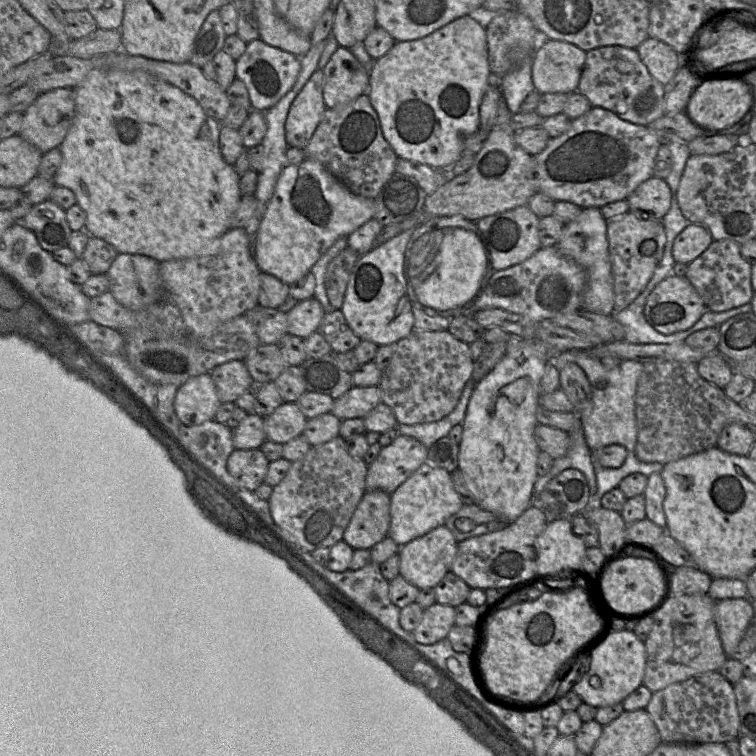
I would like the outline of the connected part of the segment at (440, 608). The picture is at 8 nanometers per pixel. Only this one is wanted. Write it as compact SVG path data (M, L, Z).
M434 603L423 611L420 624L412 632L414 639L424 645L435 644L447 638L455 625L455 608Z

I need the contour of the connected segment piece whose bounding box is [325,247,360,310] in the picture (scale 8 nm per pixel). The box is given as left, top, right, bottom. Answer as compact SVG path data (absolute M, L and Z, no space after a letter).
M346 247L329 262L325 275L325 289L333 309L341 309L351 271L359 257L357 252Z

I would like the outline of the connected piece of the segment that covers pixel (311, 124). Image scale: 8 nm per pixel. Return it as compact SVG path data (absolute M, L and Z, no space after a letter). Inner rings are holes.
M317 69L291 103L284 126L289 147L304 148L313 135L326 109L323 85L323 70Z

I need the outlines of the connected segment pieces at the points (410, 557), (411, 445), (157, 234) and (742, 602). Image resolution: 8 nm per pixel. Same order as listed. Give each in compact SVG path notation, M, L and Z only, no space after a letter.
M439 526L408 544L400 547L399 575L418 588L434 589L448 572L457 553L458 542L446 526Z
M399 434L390 445L382 447L376 459L368 465L366 491L380 490L392 494L421 465L427 462L427 451L428 448L416 439Z
M94 69L92 70L85 79L74 88L75 93L75 114L72 121L72 124L63 140L61 145L59 146L62 153L62 162L54 176L54 183L58 186L64 186L72 190L76 196L77 204L84 210L86 214L86 223L85 230L92 237L100 238L112 246L118 251L118 253L129 253L129 254L139 254L151 257L158 262L163 262L171 259L184 259L196 256L198 253L201 253L210 242L212 242L217 237L221 236L228 229L230 229L231 218L236 211L238 204L241 199L241 194L239 190L239 177L236 173L234 167L229 165L223 159L220 148L219 148L219 132L220 132L220 121L215 120L214 118L208 116L199 103L190 95L183 92L178 87L165 82L145 71L136 70L136 71L125 71L125 70L101 70Z
M749 598L716 601L715 621L727 657L735 651L754 616Z

